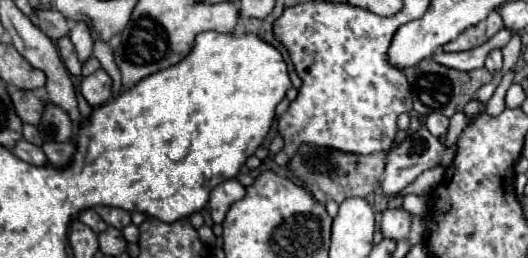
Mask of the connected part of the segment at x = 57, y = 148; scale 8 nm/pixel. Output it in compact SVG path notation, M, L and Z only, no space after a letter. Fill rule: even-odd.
M43 143L43 153L55 167L65 167L71 161L73 151L75 151L73 143Z

